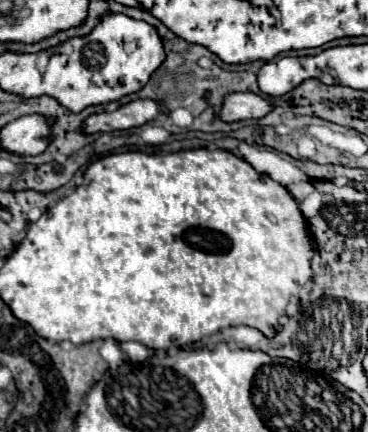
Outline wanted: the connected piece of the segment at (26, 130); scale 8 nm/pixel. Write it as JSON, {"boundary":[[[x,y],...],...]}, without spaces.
{"boundary":[[[25,115],[1,129],[1,147],[17,155],[39,155],[51,141],[51,125],[43,115]]]}

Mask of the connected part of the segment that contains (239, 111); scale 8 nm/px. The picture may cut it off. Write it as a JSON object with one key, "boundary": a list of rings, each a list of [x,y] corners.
{"boundary":[[[231,93],[225,97],[221,107],[223,121],[241,121],[241,119],[261,119],[265,117],[273,105],[255,93]]]}

